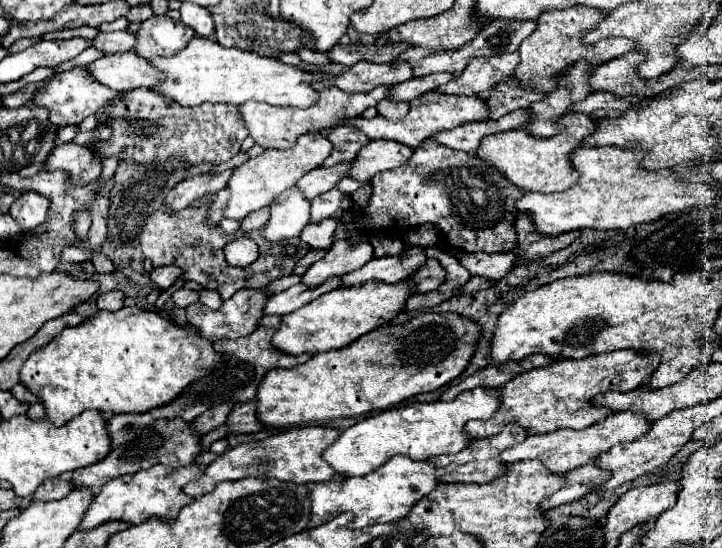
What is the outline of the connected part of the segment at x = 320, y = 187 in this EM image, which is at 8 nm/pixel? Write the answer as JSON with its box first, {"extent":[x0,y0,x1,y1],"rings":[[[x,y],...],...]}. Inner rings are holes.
{"extent":[297,163,351,199],"rings":[[[337,163],[333,167],[313,169],[303,179],[297,181],[297,189],[301,189],[307,199],[313,199],[313,197],[333,189],[343,177],[347,177],[349,169],[351,169],[351,163]]]}

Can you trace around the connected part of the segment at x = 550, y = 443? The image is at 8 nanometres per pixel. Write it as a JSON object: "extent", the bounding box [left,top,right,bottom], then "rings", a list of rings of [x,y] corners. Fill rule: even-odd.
{"extent":[501,411,651,473],"rings":[[[621,411],[621,413],[613,413],[605,421],[599,421],[583,431],[557,429],[557,431],[543,433],[543,435],[531,435],[523,443],[517,443],[515,447],[503,451],[501,461],[515,463],[515,461],[523,461],[523,459],[541,459],[547,465],[547,469],[551,469],[553,473],[567,473],[567,471],[573,471],[577,467],[583,467],[583,465],[595,461],[599,453],[609,451],[613,445],[637,441],[639,437],[649,433],[649,429],[651,429],[651,421],[645,417],[645,413]]]}

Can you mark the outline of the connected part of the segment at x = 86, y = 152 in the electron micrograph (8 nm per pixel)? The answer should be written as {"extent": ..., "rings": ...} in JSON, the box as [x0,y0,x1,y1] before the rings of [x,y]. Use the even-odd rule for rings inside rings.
{"extent":[47,141,103,185],"rings":[[[73,141],[63,143],[53,149],[51,157],[47,157],[47,171],[69,171],[73,185],[85,185],[87,181],[95,181],[101,175],[103,163],[91,149],[91,145],[77,145]]]}

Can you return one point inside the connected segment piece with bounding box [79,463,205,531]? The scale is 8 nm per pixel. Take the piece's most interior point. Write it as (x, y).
(158, 492)

